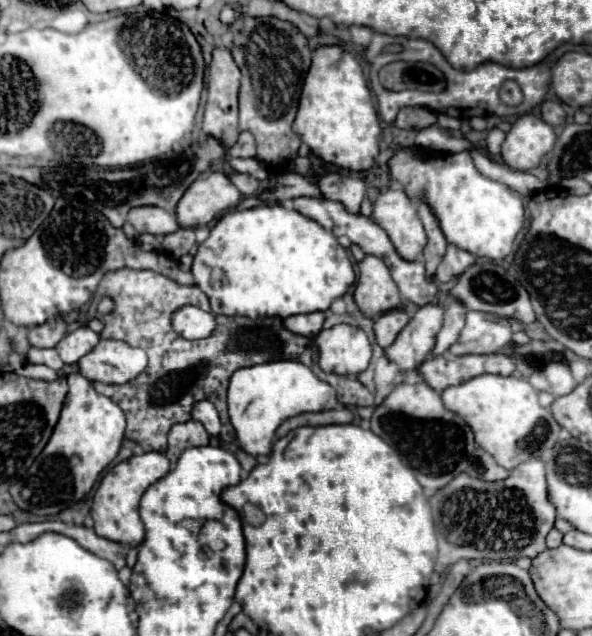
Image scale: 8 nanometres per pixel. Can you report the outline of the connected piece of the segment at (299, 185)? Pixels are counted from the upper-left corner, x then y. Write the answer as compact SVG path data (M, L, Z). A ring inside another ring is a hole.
M286 172L286 200L294 196L310 196L310 198L322 198L320 190L316 190L316 184L308 182L304 176Z

